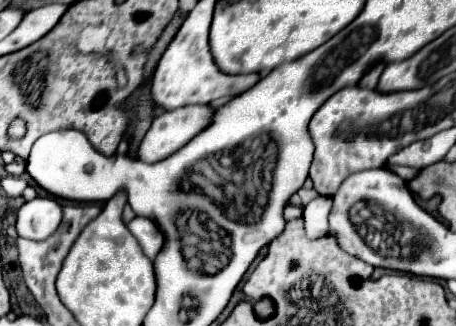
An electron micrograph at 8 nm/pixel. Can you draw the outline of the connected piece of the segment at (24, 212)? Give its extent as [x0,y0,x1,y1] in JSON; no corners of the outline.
[17,197,63,241]

